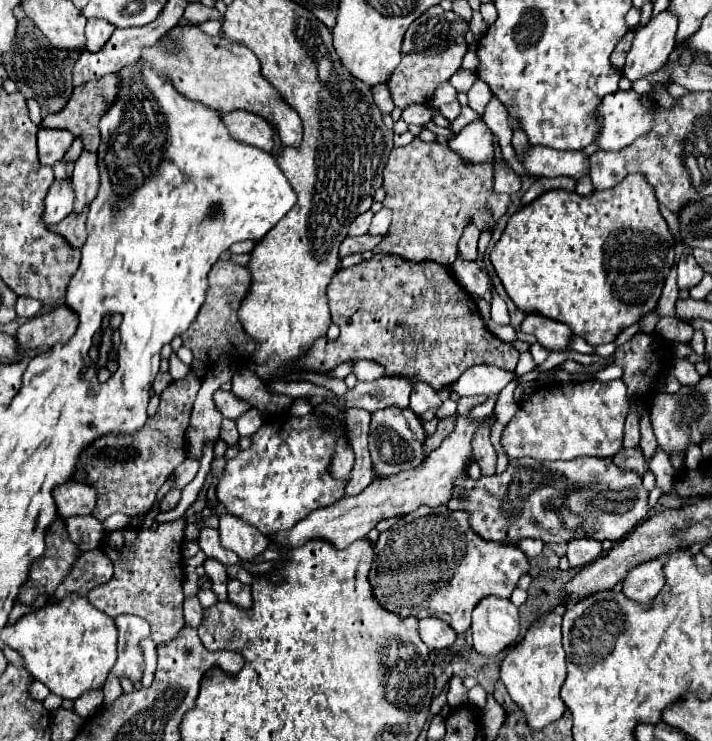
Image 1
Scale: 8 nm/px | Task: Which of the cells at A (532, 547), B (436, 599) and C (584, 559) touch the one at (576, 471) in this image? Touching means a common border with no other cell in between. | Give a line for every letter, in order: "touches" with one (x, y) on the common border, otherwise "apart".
A: touches (532, 538)
B: touches (474, 530)
C: touches (584, 536)

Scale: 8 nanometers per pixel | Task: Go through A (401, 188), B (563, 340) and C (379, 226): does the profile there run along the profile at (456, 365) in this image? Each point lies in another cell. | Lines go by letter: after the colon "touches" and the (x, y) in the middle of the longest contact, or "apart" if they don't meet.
A: touches (413, 260)
B: apart
C: apart

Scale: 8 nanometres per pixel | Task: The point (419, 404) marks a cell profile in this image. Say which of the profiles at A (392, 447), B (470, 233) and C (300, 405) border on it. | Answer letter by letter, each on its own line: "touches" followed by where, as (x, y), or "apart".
A: touches (413, 412)
B: apart
C: apart

